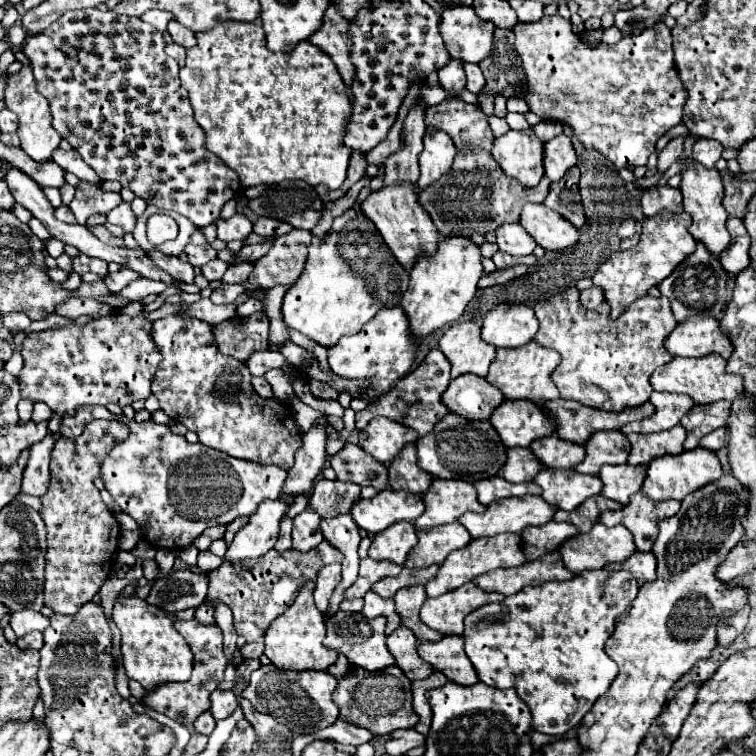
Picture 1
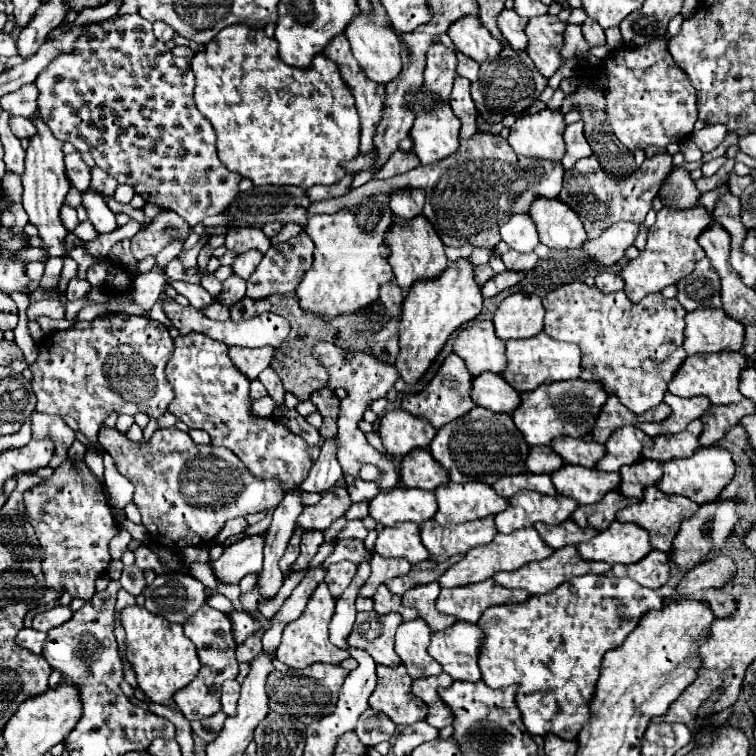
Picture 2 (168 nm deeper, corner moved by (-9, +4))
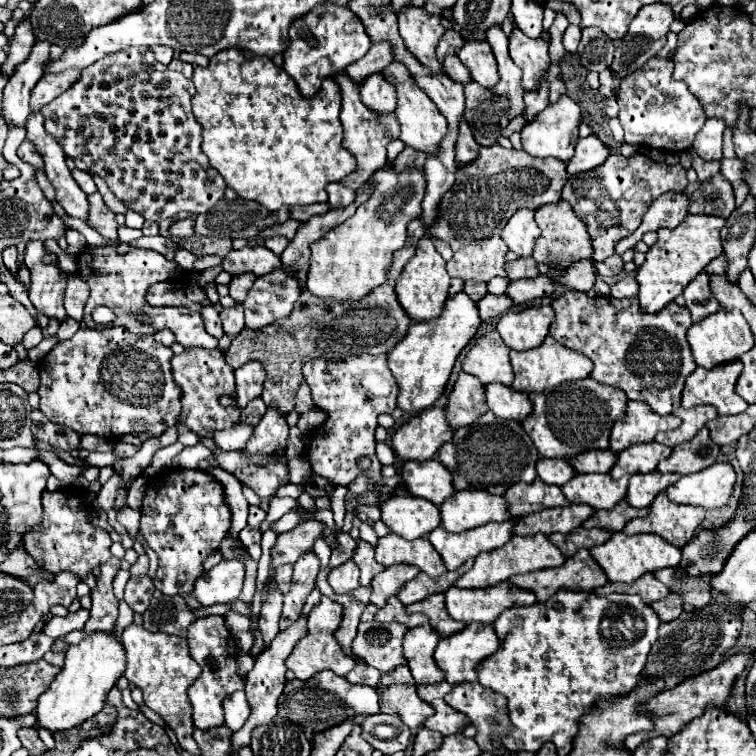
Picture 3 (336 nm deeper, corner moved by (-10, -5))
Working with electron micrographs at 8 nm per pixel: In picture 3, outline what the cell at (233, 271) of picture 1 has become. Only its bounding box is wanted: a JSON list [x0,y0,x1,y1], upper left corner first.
[221,304,243,340]

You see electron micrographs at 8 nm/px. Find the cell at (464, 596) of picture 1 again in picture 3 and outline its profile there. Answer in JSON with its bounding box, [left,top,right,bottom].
[445,580,535,622]

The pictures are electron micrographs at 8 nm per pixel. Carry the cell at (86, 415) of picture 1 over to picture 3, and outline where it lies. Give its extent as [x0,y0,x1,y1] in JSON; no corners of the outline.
[141,470,231,596]

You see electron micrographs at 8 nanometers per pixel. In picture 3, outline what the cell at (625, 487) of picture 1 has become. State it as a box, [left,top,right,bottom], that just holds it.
[627,472,679,508]

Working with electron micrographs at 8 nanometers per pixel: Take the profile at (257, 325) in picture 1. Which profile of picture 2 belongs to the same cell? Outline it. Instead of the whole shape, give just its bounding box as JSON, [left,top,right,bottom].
[228,347,274,379]

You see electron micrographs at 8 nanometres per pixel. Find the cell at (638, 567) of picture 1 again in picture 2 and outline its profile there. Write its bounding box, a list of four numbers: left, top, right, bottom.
[606,551,670,589]

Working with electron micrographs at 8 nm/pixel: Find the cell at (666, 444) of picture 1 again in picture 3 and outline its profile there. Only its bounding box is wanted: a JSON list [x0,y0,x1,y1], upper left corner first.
[657,428,719,474]

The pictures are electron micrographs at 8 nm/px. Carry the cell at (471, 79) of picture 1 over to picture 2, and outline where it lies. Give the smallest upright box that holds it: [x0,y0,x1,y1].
[456,53,480,81]

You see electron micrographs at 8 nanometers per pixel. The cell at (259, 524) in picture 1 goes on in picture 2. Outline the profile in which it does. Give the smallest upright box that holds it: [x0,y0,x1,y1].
[212,533,266,585]

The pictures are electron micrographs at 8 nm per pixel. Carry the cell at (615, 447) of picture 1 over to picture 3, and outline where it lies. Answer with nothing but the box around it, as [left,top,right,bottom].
[609,442,671,478]

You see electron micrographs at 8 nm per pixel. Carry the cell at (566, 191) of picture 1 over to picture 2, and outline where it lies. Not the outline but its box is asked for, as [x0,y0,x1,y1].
[558,153,674,239]

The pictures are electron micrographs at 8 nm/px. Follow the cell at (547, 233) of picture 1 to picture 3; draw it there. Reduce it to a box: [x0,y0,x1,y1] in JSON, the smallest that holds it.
[533,200,593,270]

